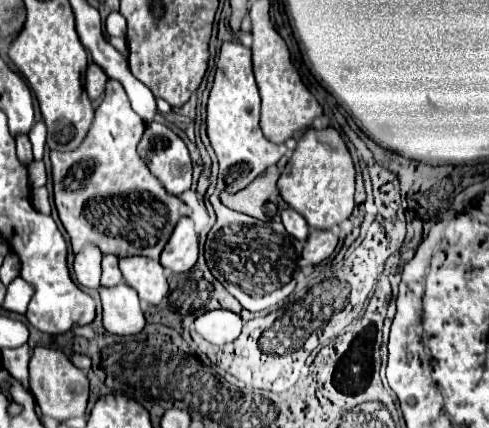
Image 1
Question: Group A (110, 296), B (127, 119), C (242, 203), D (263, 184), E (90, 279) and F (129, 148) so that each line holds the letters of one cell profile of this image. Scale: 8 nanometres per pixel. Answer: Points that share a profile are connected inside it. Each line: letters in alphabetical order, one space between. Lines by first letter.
A
B F
C D
E

